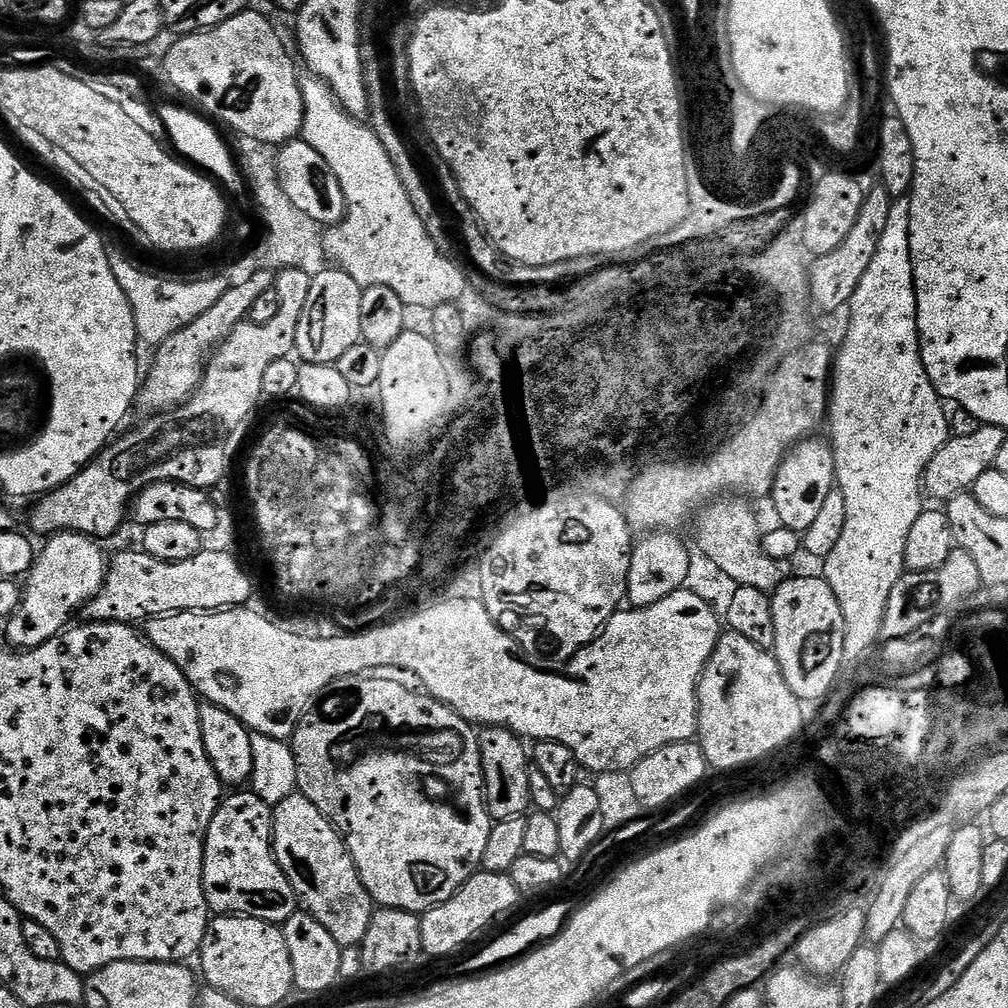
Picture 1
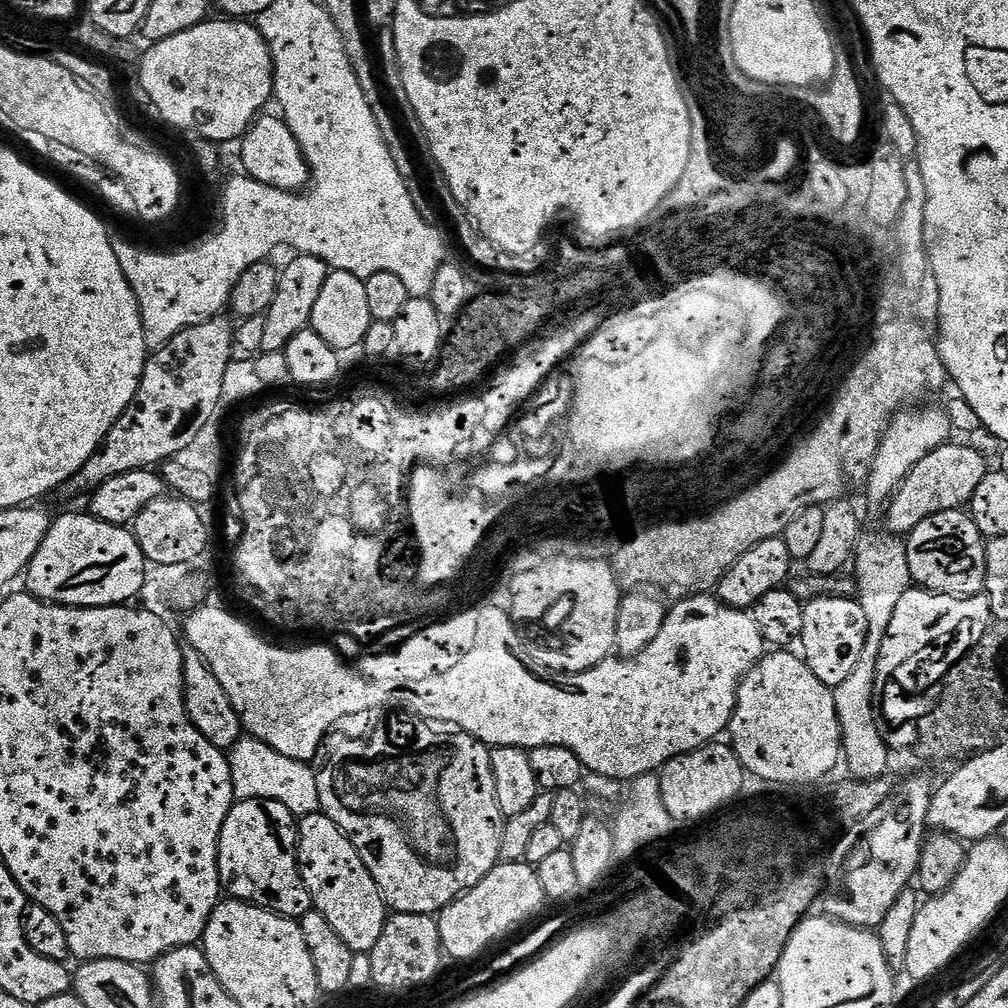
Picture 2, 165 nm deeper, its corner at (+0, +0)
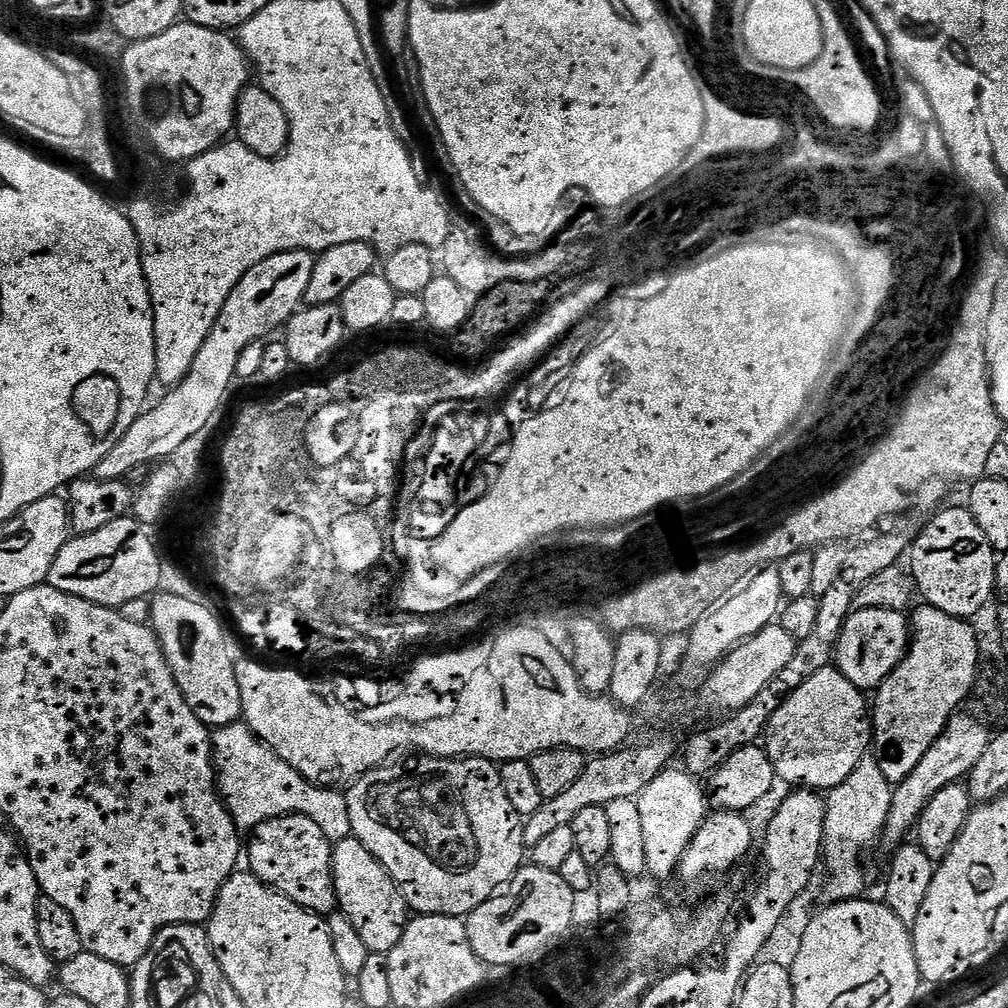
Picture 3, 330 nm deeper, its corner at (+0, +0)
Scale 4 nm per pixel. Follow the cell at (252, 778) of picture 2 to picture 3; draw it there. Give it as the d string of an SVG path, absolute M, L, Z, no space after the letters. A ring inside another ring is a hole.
M237 722L215 729L212 754L220 794L237 829L251 830L270 818L300 812L306 818L314 818L314 822L322 826L328 840L335 842L352 835L347 795L340 790L311 784L302 774L298 774L298 770L294 770L294 766L278 758L276 751L262 743L247 724Z

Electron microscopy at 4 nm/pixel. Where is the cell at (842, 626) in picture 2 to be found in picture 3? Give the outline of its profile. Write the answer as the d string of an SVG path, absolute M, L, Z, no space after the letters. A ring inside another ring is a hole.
M856 608L846 618L846 626L842 626L842 632L836 646L834 667L843 676L850 678L850 682L854 682L854 686L858 686L861 692L868 694L879 688L881 682L904 660L909 643L910 620L905 613L882 610L881 608Z

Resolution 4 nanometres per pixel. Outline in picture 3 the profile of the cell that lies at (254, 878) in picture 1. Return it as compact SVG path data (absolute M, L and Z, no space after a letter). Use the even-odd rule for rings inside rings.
M300 812L279 816L251 829L246 840L246 868L263 884L277 888L290 902L298 902L308 912L329 917L337 911L336 891L332 885L332 845L322 826Z

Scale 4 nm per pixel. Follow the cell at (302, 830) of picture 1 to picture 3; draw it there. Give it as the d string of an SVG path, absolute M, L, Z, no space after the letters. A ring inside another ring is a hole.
M353 835L332 845L332 885L339 912L350 918L350 926L358 930L369 953L386 954L398 946L398 938L402 938L410 919L409 906L382 862L378 862L378 858L374 858Z

